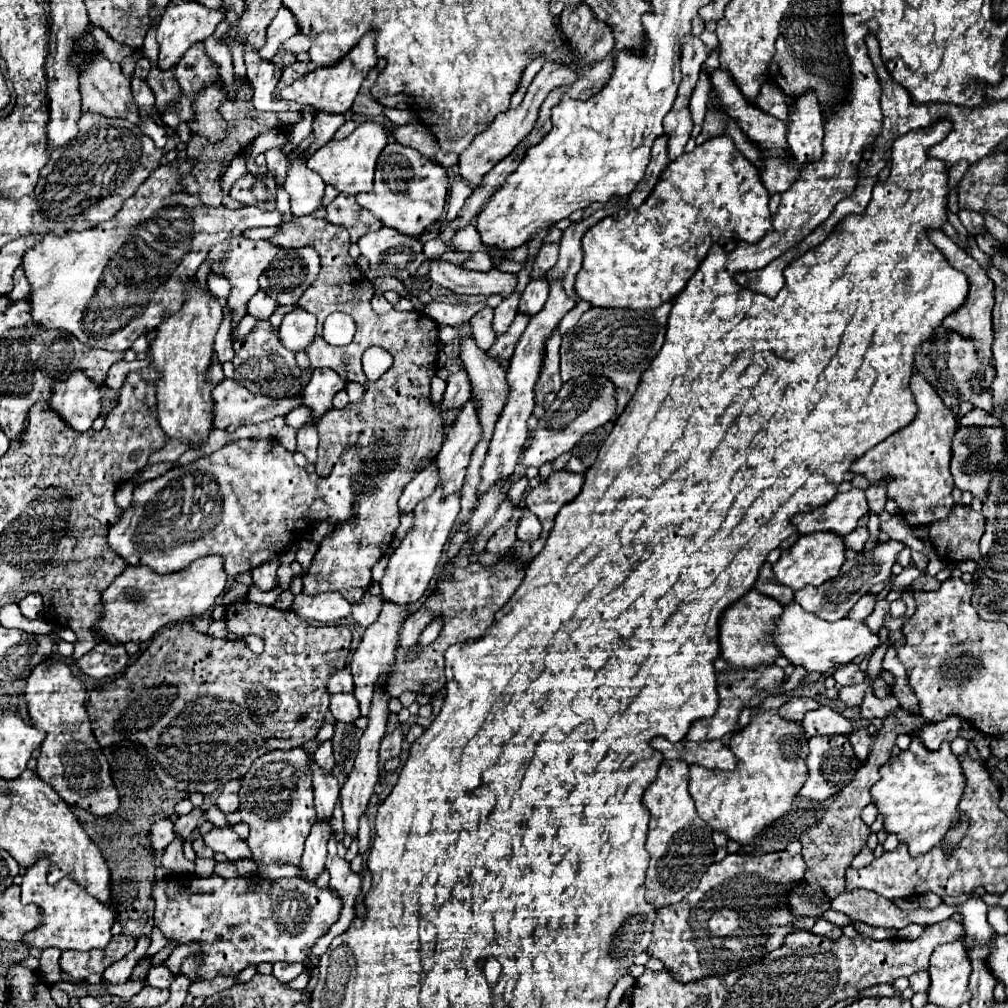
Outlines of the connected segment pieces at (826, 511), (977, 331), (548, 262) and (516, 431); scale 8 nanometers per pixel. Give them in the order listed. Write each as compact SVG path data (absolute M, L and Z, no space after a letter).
M851 489L847 493L837 493L827 505L817 507L815 511L795 515L795 525L801 535L813 531L835 531L847 535L857 527L859 517L867 513L867 499L863 489Z
M929 231L929 239L931 243L945 255L945 259L949 261L951 267L955 267L957 271L965 273L967 279L969 279L969 297L967 301L963 303L963 307L959 307L959 311L951 313L945 321L943 321L943 327L963 335L965 339L973 341L975 347L977 347L977 357L979 361L983 361L985 365L993 363L993 353L991 353L991 345L993 345L993 323L991 323L991 311L993 311L993 305L995 305L995 285L993 281L985 275L983 267L967 253L963 251L961 247L957 247L943 231Z
M543 243L533 263L533 277L543 277L545 271L557 263L557 255L559 255L557 243Z
M557 283L551 285L547 303L543 305L543 309L539 313L535 313L527 325L527 329L523 331L515 353L509 361L509 369L507 369L507 383L509 383L509 401L507 407L503 409L503 415L499 417L497 425L495 425L495 433L491 439L491 447L487 451L487 459L483 463L481 469L481 485L479 485L479 495L483 491L487 491L487 487L495 485L501 479L507 479L513 475L513 469L519 461L521 449L525 445L527 439L527 419L533 415L533 407L535 407L535 385L539 381L539 371L543 367L543 355L545 355L545 343L547 339L553 335L555 327L561 323L563 315L567 311L571 311L575 307L573 299L567 299L567 295L563 295L563 287L559 287Z

